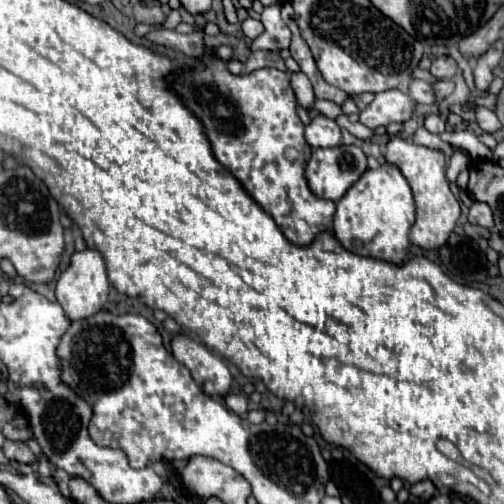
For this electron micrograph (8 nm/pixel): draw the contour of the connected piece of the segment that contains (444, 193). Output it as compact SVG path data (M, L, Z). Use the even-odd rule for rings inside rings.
M399 136L391 138L387 142L387 152L385 152L385 162L393 164L401 170L405 180L409 182L417 206L417 220L411 226L409 240L421 248L441 248L449 234L453 232L457 220L459 220L459 200L453 196L449 182L445 178L445 156L441 150L433 150L427 146L413 144L409 140L403 140Z

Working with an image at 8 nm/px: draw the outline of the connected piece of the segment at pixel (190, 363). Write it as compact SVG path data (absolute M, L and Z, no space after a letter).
M177 336L171 342L171 352L183 366L187 366L197 386L207 396L227 394L231 386L231 374L223 360L209 352L203 344L195 342L189 336Z

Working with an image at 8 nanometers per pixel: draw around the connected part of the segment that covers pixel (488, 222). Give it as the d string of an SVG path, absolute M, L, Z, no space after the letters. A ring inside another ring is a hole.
M473 202L473 206L469 208L469 222L485 226L485 228L493 228L493 214L489 206L483 202Z

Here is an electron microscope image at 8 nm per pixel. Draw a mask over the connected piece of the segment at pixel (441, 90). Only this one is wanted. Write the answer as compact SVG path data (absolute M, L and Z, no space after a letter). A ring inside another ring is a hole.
M437 80L435 84L433 84L433 94L439 98L439 100L443 100L443 98L447 98L451 92L453 92L453 82L449 82L449 80Z

